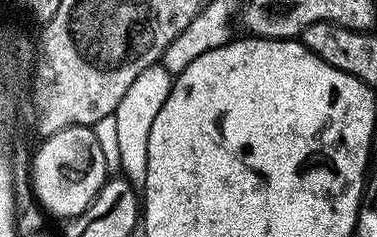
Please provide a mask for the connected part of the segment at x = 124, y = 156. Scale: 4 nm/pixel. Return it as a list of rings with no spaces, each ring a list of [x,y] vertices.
[[[163,65],[146,67],[128,90],[125,90],[125,95],[114,114],[93,126],[98,145],[101,146],[101,152],[105,157],[108,173],[115,174],[120,171],[137,190],[143,188],[148,174],[149,133],[158,111],[171,92],[172,83],[173,76]]]

